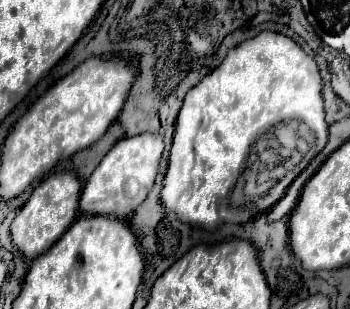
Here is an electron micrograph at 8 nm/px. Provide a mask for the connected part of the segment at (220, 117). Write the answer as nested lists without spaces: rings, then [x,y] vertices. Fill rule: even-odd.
[[[260,32],[258,36],[238,44],[236,48],[232,48],[228,52],[228,56],[224,58],[224,62],[214,68],[208,76],[204,76],[192,90],[188,90],[184,104],[180,108],[178,120],[176,120],[176,134],[174,134],[174,142],[170,148],[170,160],[168,160],[168,172],[164,176],[164,188],[162,188],[162,204],[174,212],[180,222],[186,224],[194,224],[194,226],[208,226],[214,228],[218,224],[244,224],[250,218],[270,210],[288,190],[288,186],[296,180],[296,176],[310,164],[310,160],[326,146],[328,142],[328,124],[324,120],[324,100],[322,100],[322,76],[320,76],[320,68],[314,62],[314,58],[310,58],[294,40],[290,40],[284,34],[278,32]]]

